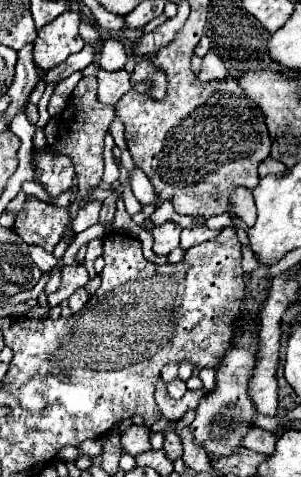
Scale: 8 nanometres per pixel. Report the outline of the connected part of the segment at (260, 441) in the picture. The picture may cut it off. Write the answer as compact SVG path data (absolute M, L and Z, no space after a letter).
M252 428L252 432L244 436L244 446L270 456L276 450L276 436L264 428Z

